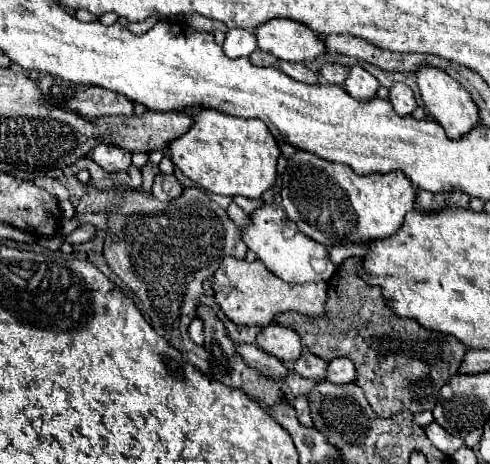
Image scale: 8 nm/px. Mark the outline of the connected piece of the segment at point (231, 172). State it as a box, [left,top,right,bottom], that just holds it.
[168,108,280,198]

